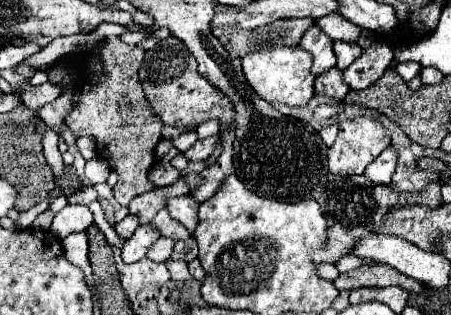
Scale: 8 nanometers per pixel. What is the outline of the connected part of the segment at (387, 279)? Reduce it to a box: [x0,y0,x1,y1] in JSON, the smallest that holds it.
[335,264,423,294]

